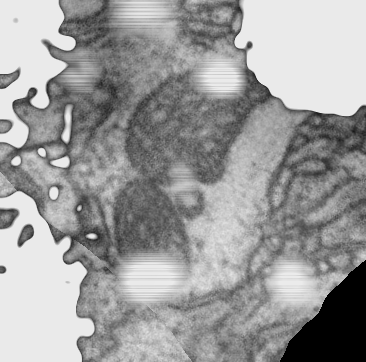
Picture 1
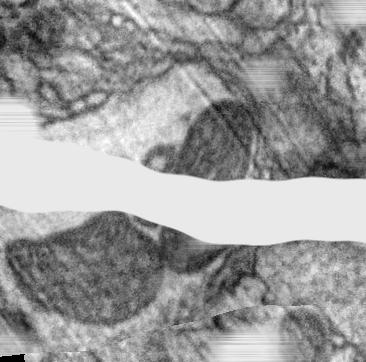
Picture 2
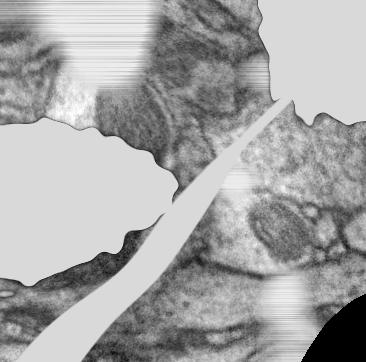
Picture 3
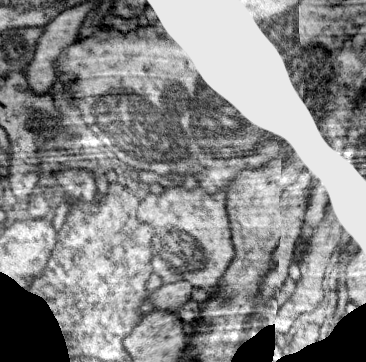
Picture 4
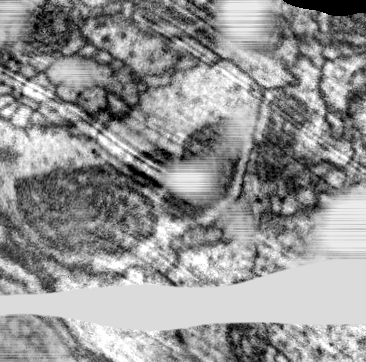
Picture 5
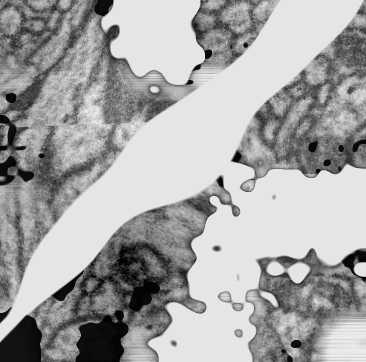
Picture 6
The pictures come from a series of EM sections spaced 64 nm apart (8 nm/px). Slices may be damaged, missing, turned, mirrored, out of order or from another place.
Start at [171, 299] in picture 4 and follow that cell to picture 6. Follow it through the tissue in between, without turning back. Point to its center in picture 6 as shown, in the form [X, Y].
[106, 299]

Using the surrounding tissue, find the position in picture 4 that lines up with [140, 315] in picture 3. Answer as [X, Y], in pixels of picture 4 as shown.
[294, 200]

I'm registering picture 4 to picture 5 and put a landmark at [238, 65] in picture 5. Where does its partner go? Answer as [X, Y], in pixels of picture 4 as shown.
[58, 60]

